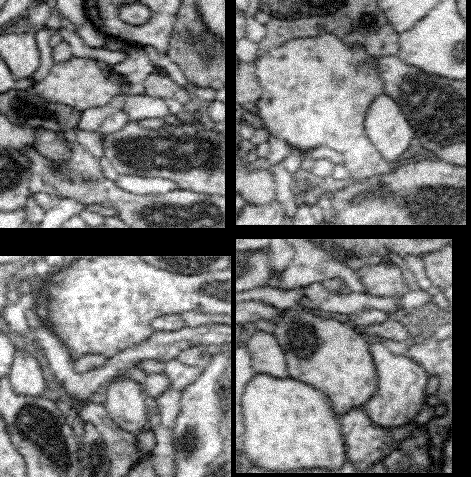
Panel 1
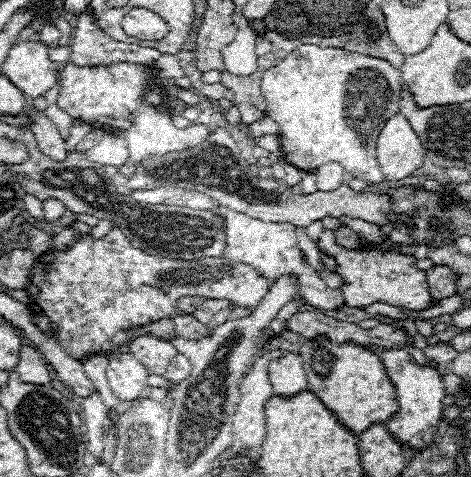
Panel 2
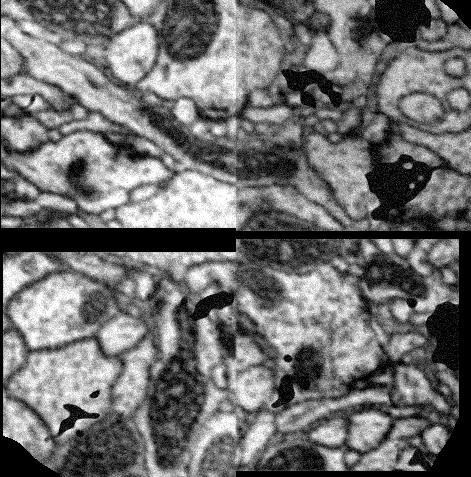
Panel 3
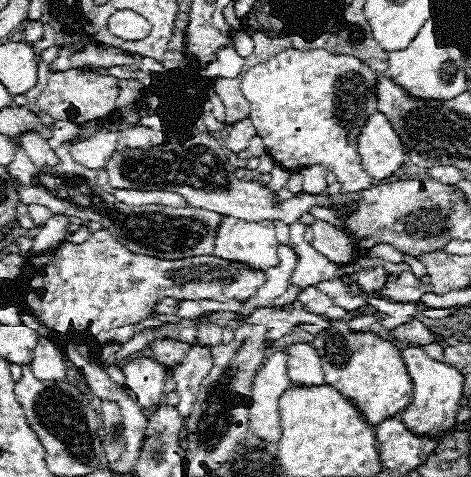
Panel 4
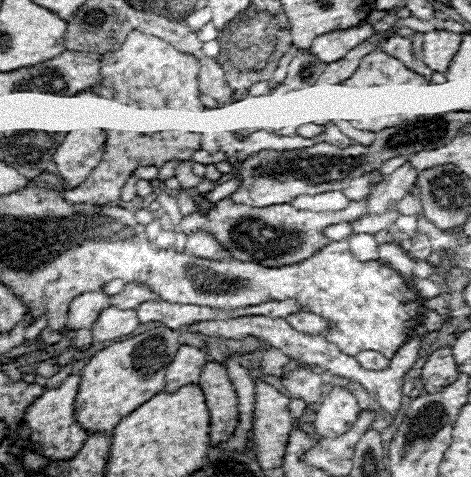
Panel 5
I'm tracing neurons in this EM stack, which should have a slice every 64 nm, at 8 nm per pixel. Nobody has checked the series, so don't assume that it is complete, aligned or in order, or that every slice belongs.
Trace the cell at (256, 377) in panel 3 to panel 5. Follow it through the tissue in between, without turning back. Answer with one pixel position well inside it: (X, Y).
(338, 412)

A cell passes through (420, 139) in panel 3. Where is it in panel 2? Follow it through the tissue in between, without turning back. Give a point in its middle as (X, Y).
(90, 46)

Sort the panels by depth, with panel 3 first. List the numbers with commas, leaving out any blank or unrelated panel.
3, 2, 4, 1, 5

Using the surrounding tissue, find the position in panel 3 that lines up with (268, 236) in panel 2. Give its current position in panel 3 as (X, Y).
(206, 192)

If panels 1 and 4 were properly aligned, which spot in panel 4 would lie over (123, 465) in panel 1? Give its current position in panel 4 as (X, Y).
(144, 447)

